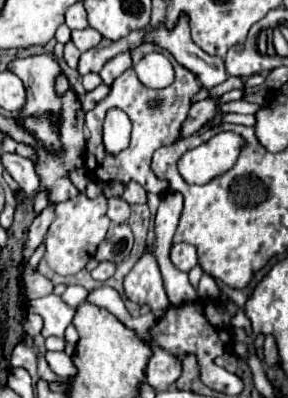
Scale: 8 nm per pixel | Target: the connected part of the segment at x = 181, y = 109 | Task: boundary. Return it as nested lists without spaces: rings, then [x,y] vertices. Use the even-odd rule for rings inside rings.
[[[143,43],[139,45],[137,49],[133,49],[133,63],[139,63],[147,53],[163,53],[171,63],[173,63],[173,69],[175,69],[175,81],[171,85],[167,85],[165,89],[149,89],[145,87],[139,79],[137,79],[137,73],[131,69],[127,69],[123,75],[119,75],[113,83],[111,83],[111,91],[109,95],[99,101],[95,105],[95,109],[91,109],[89,113],[85,113],[85,127],[89,131],[89,139],[87,139],[87,157],[85,157],[85,167],[89,171],[89,175],[93,175],[95,179],[101,179],[101,181],[119,181],[119,183],[129,183],[129,181],[135,181],[139,183],[141,187],[145,187],[147,193],[167,193],[169,191],[169,183],[167,181],[159,181],[151,169],[149,169],[149,163],[151,163],[151,155],[155,149],[159,149],[161,145],[165,143],[175,143],[179,141],[179,133],[181,133],[181,127],[183,127],[183,121],[187,119],[187,113],[189,113],[189,107],[191,107],[191,97],[195,93],[199,93],[201,85],[197,81],[197,77],[187,71],[185,67],[181,67],[175,57],[171,57],[171,53],[167,53],[167,49],[159,47],[159,45],[151,45],[151,43]],[[111,107],[117,107],[121,111],[125,111],[133,123],[133,131],[131,131],[131,147],[127,147],[125,151],[121,151],[117,157],[109,157],[105,155],[103,151],[103,141],[101,141],[101,129],[103,129],[103,119],[105,119],[105,113],[111,109]]]

